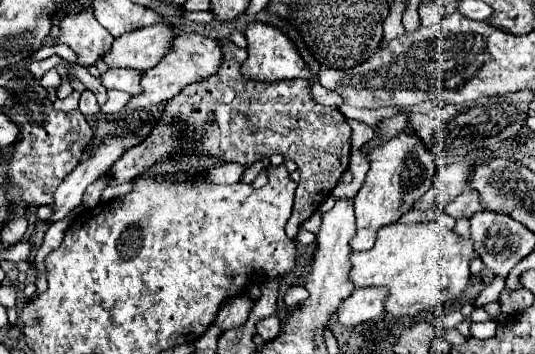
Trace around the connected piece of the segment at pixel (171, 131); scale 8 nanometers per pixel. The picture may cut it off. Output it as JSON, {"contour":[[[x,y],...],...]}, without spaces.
{"contour":[[[224,40],[222,46],[224,62],[220,70],[210,76],[208,80],[196,82],[186,86],[176,98],[166,102],[162,110],[160,124],[152,130],[152,134],[140,142],[138,146],[126,150],[126,154],[112,166],[110,170],[110,186],[118,186],[128,180],[136,180],[138,176],[146,174],[146,170],[160,162],[170,162],[176,156],[210,156],[218,158],[222,162],[238,162],[244,168],[250,168],[254,162],[262,162],[264,158],[270,158],[272,154],[280,154],[286,158],[292,158],[300,170],[300,181],[295,191],[294,208],[288,224],[286,224],[286,236],[296,238],[300,224],[310,218],[318,206],[326,200],[326,196],[334,190],[340,176],[348,170],[350,164],[350,126],[342,112],[332,106],[316,104],[308,94],[308,80],[288,80],[288,82],[252,82],[240,74],[242,62],[248,58],[248,52],[238,48],[234,42]]]}

